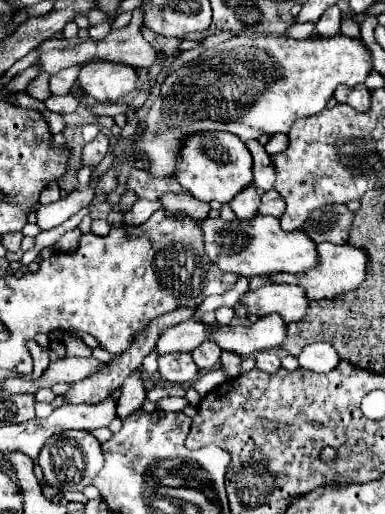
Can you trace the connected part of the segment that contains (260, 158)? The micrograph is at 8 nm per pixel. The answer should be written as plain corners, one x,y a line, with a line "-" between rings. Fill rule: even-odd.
247,140
245,144
253,156
253,184
261,190
271,190
275,184
275,168
271,156
267,154
265,146
259,144
259,140

